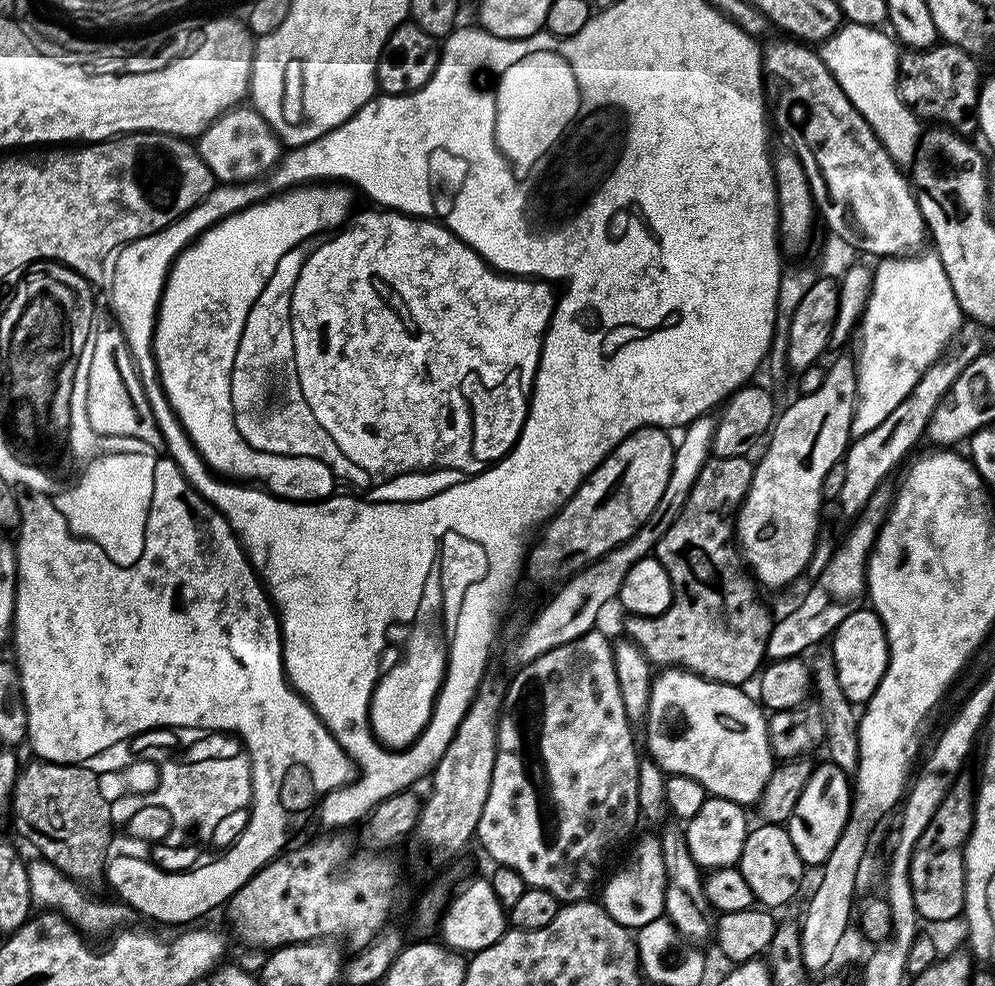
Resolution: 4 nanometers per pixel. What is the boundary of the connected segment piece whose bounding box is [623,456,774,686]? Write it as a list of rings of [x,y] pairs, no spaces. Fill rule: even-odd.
[[[748,456],[709,458],[706,466],[702,466],[702,474],[698,474],[698,482],[690,490],[690,498],[682,514],[678,514],[674,526],[670,526],[656,544],[654,555],[662,562],[666,574],[670,574],[670,606],[661,616],[629,615],[623,623],[627,639],[644,652],[652,666],[675,666],[704,680],[712,680],[715,684],[737,686],[747,685],[747,680],[752,675],[753,679],[761,671],[774,616],[769,605],[760,601],[761,589],[740,554],[734,524],[730,519],[740,511],[740,501],[744,499],[752,481],[753,467],[753,461]]]

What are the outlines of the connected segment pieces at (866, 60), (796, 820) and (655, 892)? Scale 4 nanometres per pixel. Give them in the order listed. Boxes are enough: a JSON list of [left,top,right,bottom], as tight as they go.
[[818,23,922,166],[786,762,853,866],[602,835,666,930]]

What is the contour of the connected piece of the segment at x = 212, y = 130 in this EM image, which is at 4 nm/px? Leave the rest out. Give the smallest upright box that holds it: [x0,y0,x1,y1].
[198,106,282,184]

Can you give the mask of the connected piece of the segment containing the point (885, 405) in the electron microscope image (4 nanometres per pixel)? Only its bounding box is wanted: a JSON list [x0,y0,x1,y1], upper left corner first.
[851,252,964,437]

